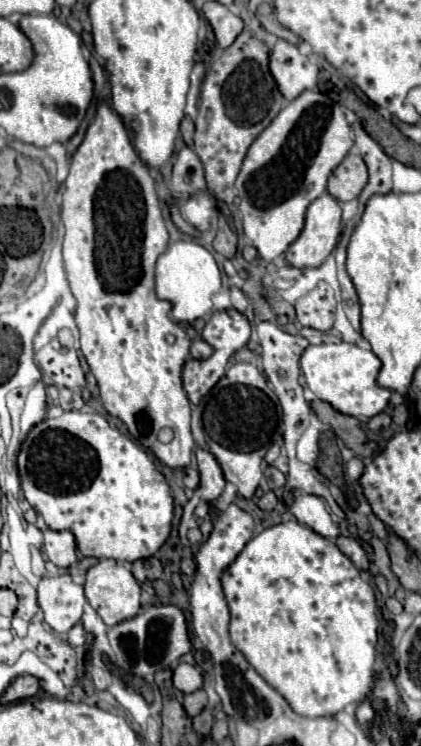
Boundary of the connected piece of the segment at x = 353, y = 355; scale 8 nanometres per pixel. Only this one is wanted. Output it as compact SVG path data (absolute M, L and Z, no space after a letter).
M325 343L307 347L301 355L301 371L307 381L307 387L321 399L333 405L333 409L357 417L361 421L373 419L379 415L393 395L391 389L385 389L377 383L381 361L371 349L363 349L355 343Z

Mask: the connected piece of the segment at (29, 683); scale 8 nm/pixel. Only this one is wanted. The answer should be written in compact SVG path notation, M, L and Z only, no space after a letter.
M17 677L9 687L7 691L3 693L1 697L1 703L7 705L7 703L13 703L13 701L19 701L19 699L29 699L33 695L39 693L39 681L35 677Z

